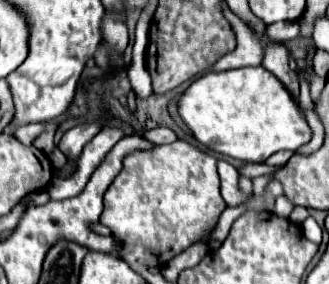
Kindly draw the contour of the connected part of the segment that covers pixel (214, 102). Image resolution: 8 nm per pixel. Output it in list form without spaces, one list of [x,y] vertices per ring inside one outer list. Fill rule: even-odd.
[[[264,67],[206,73],[184,91],[178,105],[178,115],[200,145],[244,163],[264,163],[282,149],[296,151],[312,137],[288,89]]]

